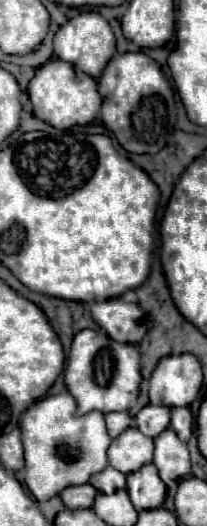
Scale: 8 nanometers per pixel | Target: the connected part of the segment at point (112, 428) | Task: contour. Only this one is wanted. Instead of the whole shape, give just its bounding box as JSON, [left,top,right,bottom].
[106,411,134,437]

